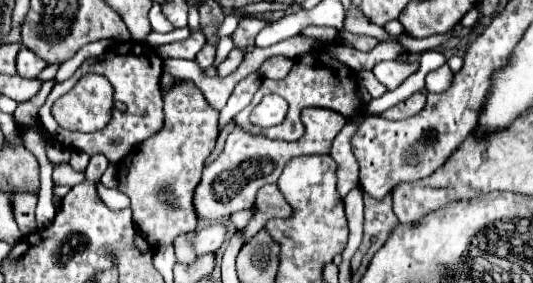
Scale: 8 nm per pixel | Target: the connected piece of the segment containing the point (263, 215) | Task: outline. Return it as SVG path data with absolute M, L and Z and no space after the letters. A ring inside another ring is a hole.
M277 184L263 186L257 194L257 214L255 218L245 226L245 240L253 238L255 232L259 232L271 218L289 218L291 216L291 206L283 198L281 190Z

